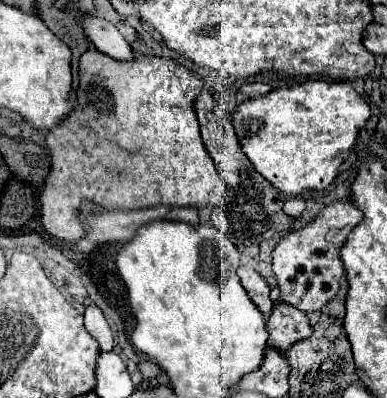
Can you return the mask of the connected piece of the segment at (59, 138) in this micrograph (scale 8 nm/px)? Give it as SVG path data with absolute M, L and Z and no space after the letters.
M88 49L78 65L78 103L70 115L48 131L46 143L52 155L52 169L40 193L44 229L66 243L80 239L80 201L92 201L106 209L142 209L154 205L216 207L224 199L226 185L220 181L214 159L204 149L194 101L202 91L202 79L170 57L144 55L130 61L116 61L98 49Z

